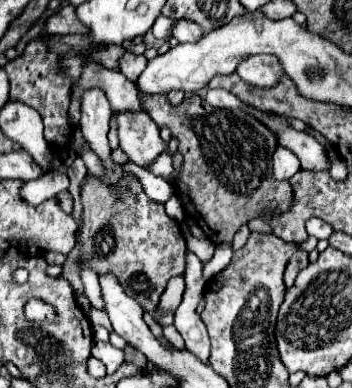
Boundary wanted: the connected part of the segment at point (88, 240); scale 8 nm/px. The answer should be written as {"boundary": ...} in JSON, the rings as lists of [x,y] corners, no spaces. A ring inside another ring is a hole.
{"boundary":[[[128,176],[120,182],[120,196],[106,188],[106,184],[102,184],[98,178],[88,178],[80,188],[80,196],[82,224],[78,238],[78,262],[70,260],[68,254],[60,276],[68,280],[74,288],[74,294],[80,296],[84,292],[84,284],[78,274],[78,264],[92,268],[98,276],[110,272],[122,284],[124,292],[156,318],[162,314],[158,312],[156,304],[168,280],[182,274],[186,268],[186,240],[182,238],[178,222],[164,212],[164,204],[152,202],[144,194],[142,184],[134,176]]]}

